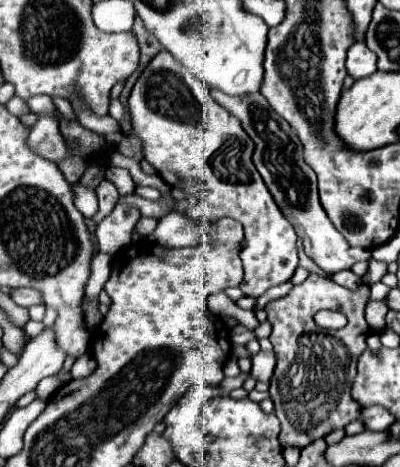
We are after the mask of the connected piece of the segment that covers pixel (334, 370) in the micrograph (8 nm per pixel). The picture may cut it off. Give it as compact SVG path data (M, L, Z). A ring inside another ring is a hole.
M309 273L309 277L301 285L295 285L285 297L265 305L267 319L273 325L269 341L277 355L269 395L275 403L275 415L281 421L279 443L283 447L293 445L303 449L361 417L361 407L359 403L353 403L349 387L357 373L357 357L367 349L365 339L367 333L371 333L365 321L367 299L367 285L357 291L349 291L327 277ZM319 309L335 309L343 313L347 317L347 325L337 331L319 329L313 321L313 315Z

